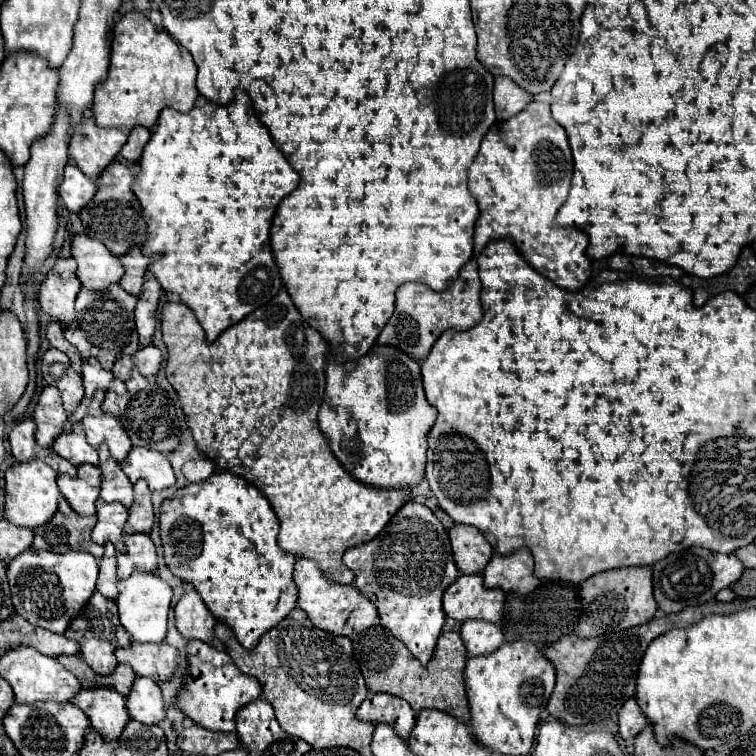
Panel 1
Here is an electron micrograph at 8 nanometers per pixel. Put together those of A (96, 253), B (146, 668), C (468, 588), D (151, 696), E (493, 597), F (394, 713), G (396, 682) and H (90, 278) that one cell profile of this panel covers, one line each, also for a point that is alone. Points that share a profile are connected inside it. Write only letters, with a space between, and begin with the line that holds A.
A H
B
C E
D
F
G

